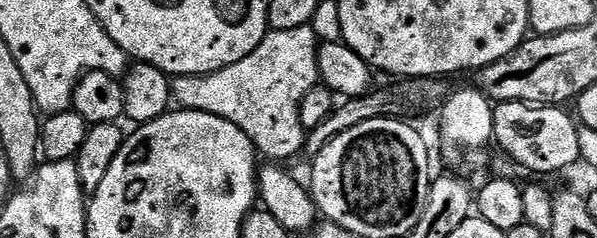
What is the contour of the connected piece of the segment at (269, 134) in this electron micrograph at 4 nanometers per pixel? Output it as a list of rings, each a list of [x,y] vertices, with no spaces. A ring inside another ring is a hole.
[[[314,26],[302,27],[301,29],[289,29],[288,31],[271,31],[263,40],[261,45],[257,45],[257,49],[253,49],[253,53],[249,53],[249,57],[245,57],[241,61],[237,61],[233,65],[229,65],[225,69],[215,71],[211,75],[192,75],[190,76],[189,83],[191,87],[187,87],[183,91],[183,103],[182,106],[188,111],[204,111],[210,115],[216,115],[222,119],[228,119],[229,122],[235,123],[242,128],[244,132],[252,139],[256,148],[260,152],[263,151],[268,155],[268,160],[271,161],[283,161],[279,159],[291,159],[299,150],[304,150],[307,147],[307,137],[309,134],[308,128],[303,126],[302,113],[303,102],[305,101],[309,92],[317,86],[320,82],[319,75],[319,51],[321,48],[321,39],[315,36],[316,28]]]

